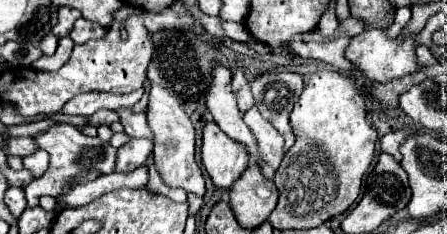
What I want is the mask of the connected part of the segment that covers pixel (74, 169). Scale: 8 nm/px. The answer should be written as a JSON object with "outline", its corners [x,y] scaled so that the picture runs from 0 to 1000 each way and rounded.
{"outline":[[[132,534],[119,543],[105,568],[92,568],[78,585],[78,603],[92,620],[92,637],[101,637],[114,671],[114,705],[101,731],[101,748],[92,765],[69,774],[56,799],[56,842],[60,855],[60,885],[78,885],[83,850],[92,833],[114,833],[123,842],[128,876],[123,893],[136,902],[145,893],[145,876],[136,876],[136,859],[128,842],[154,825],[154,808],[163,799],[163,765],[186,739],[186,731],[221,731],[221,739],[248,739],[257,722],[257,679],[262,679],[262,637],[248,628],[244,611],[217,594],[217,585],[190,585],[186,568],[177,568],[163,534]]]}

